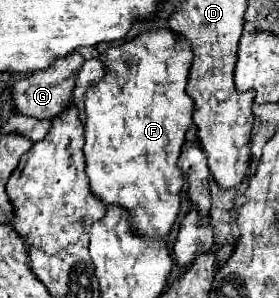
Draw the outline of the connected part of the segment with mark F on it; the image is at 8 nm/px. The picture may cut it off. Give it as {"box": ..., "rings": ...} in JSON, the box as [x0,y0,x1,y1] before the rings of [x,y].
{"box":[84,29,194,241],"rings":[[[168,29],[142,33],[130,43],[108,49],[100,59],[106,63],[106,77],[86,91],[86,123],[84,123],[84,157],[90,191],[106,205],[118,205],[130,213],[130,227],[136,235],[154,241],[166,241],[180,213],[180,191],[184,173],[178,169],[178,157],[184,135],[192,125],[194,101],[186,93],[192,63],[192,47]]]}

